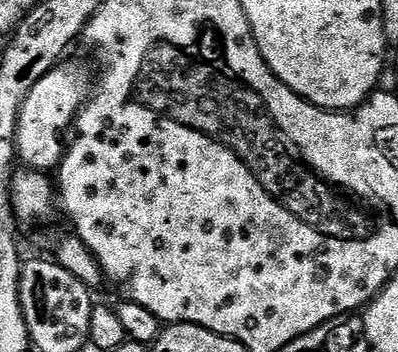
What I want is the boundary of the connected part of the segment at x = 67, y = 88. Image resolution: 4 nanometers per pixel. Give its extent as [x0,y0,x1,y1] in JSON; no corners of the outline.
[17,61,91,172]

